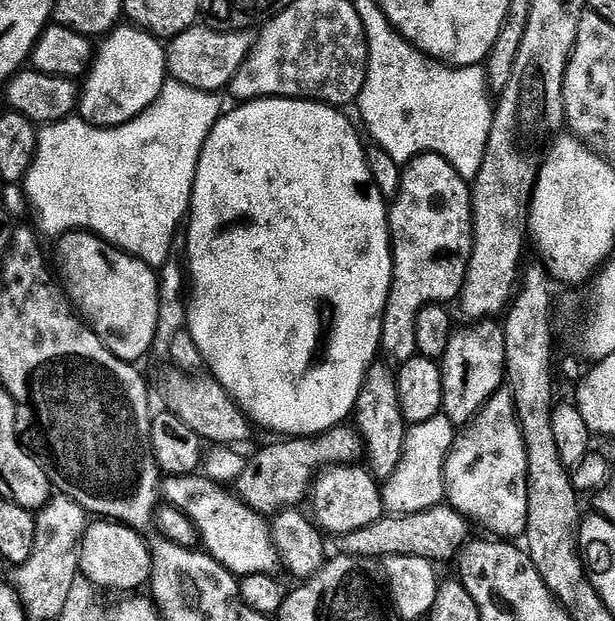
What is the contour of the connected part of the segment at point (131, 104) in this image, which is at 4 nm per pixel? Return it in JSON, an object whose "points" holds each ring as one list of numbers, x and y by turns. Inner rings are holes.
{"points":[[122,24,114,28,100,43,102,44,100,48,97,47,93,62,83,81,84,88,82,84,80,98,83,103,79,105,78,114,81,119,96,128,113,128,120,124,127,124,160,97,162,86,168,79,167,51,165,45,151,32,130,24]]}

